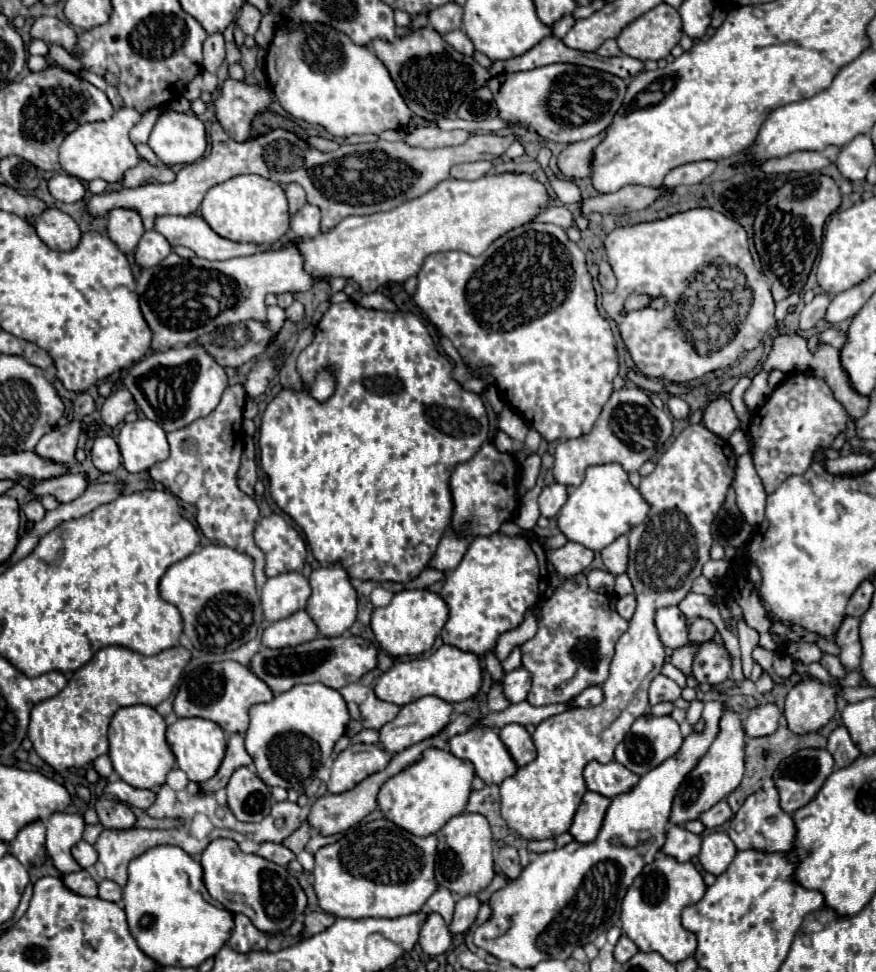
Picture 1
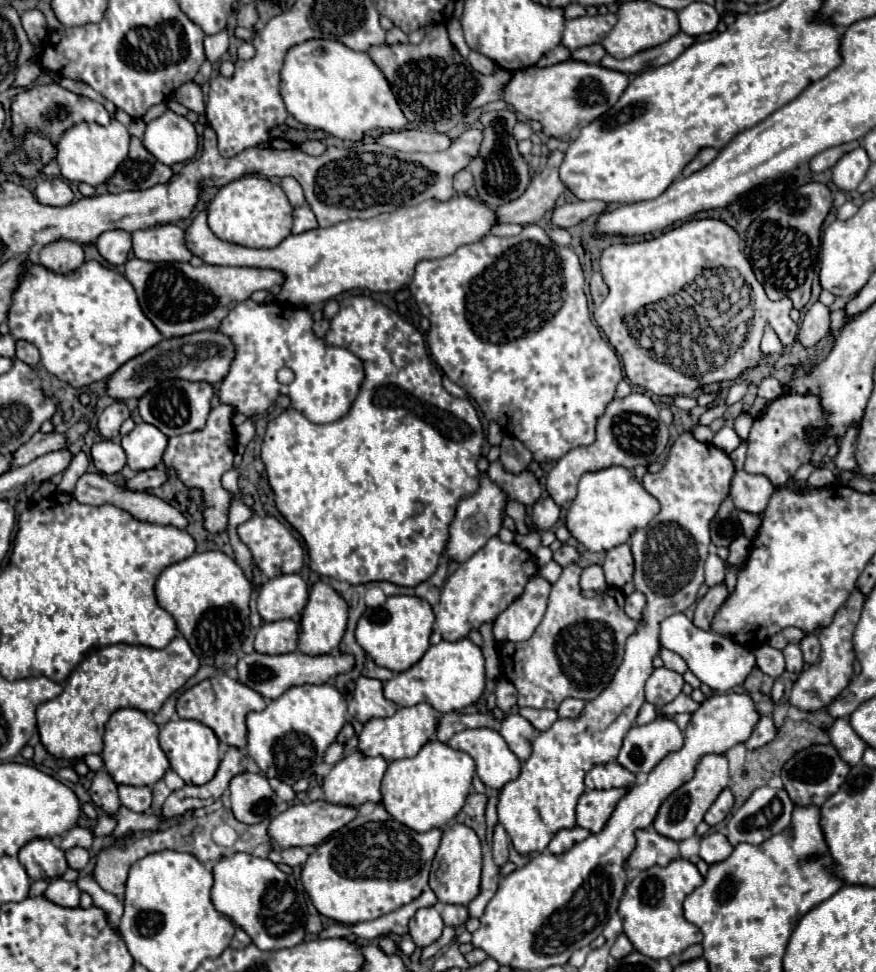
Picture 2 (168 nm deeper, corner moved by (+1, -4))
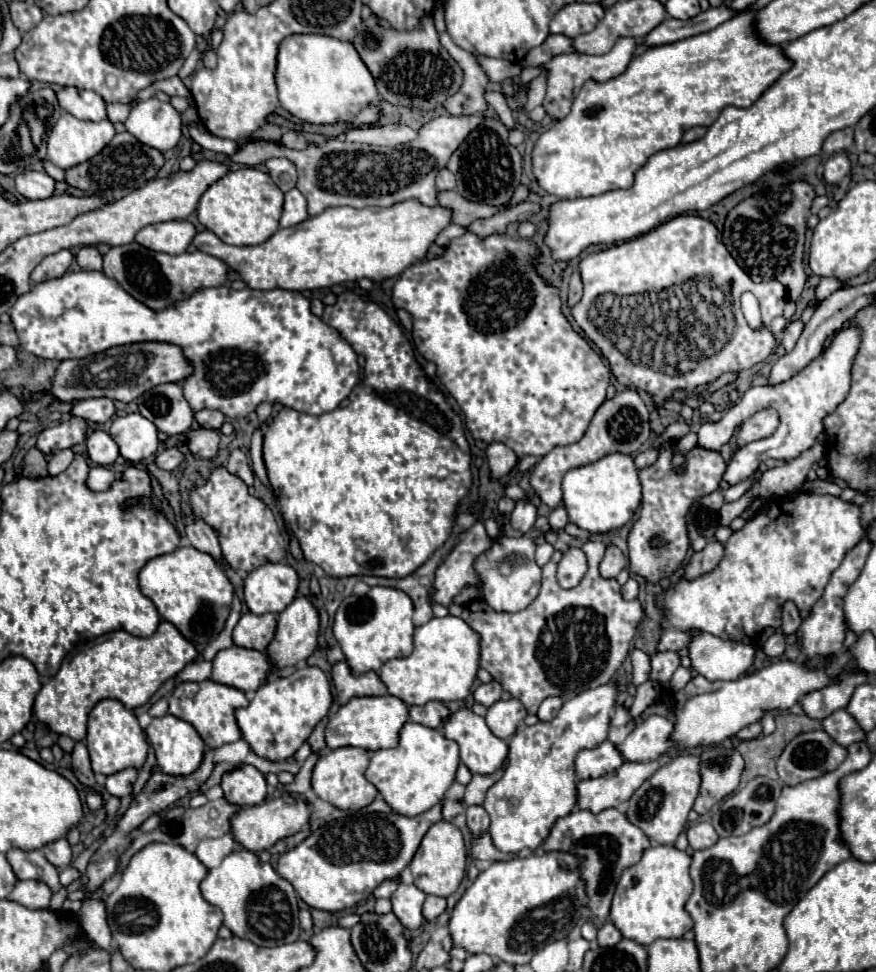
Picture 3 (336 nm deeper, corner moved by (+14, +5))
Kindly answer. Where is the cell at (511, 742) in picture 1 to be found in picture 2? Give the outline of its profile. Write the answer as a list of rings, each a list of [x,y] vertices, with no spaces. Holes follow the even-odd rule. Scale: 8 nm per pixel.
[[[509,714],[503,718],[499,734],[505,738],[509,750],[519,760],[527,760],[527,756],[531,754],[531,740],[537,734],[529,720],[525,720],[521,714]]]

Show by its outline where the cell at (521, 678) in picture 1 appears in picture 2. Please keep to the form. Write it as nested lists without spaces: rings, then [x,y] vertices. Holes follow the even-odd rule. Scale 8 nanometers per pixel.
[[[501,678],[497,682],[497,690],[495,690],[495,698],[497,698],[497,708],[501,708],[505,714],[517,704],[517,692],[515,692],[515,686]]]

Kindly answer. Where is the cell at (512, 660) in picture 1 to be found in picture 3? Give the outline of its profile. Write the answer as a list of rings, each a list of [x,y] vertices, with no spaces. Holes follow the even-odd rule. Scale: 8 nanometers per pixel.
[[[472,709],[456,711],[444,723],[444,735],[460,745],[460,761],[472,773],[494,773],[506,761],[506,741],[492,735],[486,721],[472,713]]]

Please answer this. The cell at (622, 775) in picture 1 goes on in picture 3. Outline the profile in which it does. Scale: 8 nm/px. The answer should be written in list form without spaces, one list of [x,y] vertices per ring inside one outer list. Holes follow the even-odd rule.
[[[604,741],[602,745],[594,749],[584,749],[576,755],[574,765],[576,778],[580,781],[602,777],[608,775],[610,771],[616,771],[622,763],[624,759],[616,751],[614,743]]]

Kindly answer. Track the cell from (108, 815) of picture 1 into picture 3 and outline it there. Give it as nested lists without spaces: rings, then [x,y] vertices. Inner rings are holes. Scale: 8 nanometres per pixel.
[[[76,743],[74,751],[72,751],[72,769],[82,785],[86,785],[90,789],[96,785],[96,779],[94,779],[92,767],[90,767],[90,759],[88,759],[88,749],[84,743]]]

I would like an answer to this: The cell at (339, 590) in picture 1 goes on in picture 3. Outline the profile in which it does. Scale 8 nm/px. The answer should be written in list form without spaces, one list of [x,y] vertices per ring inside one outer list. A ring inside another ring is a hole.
[[[298,595],[280,615],[278,615],[278,629],[276,635],[272,639],[272,643],[268,645],[268,659],[274,665],[276,673],[284,673],[284,669],[296,667],[298,663],[306,661],[314,649],[318,647],[318,635],[320,635],[320,615],[318,609],[312,605],[310,597]]]

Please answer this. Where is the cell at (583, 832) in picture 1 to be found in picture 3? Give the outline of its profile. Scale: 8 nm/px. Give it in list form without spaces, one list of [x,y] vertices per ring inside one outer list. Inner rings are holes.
[[[658,761],[648,763],[624,763],[616,771],[598,777],[580,781],[578,789],[578,807],[592,813],[602,813],[606,809],[618,807],[622,801],[628,801],[630,795],[660,767]]]

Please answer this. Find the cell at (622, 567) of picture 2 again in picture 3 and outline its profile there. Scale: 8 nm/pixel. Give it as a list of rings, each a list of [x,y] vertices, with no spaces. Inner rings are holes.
[[[608,543],[606,545],[606,553],[604,553],[604,559],[600,563],[600,575],[602,577],[616,577],[622,569],[626,567],[626,557],[624,553],[614,545],[614,543]]]

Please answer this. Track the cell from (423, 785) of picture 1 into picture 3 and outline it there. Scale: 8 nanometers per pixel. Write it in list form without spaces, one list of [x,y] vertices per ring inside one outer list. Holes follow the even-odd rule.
[[[408,721],[400,731],[400,743],[396,749],[380,749],[372,753],[366,779],[378,789],[392,811],[404,817],[416,817],[444,799],[454,783],[458,763],[458,743],[446,739],[438,729]]]

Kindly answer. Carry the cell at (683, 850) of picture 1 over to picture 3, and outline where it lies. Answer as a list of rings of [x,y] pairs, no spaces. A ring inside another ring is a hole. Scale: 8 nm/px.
[[[574,809],[570,815],[558,819],[550,835],[544,841],[544,851],[568,851],[574,855],[582,855],[584,863],[580,865],[582,877],[586,879],[586,895],[588,895],[588,907],[592,911],[592,921],[596,927],[600,927],[610,911],[610,901],[614,895],[614,887],[618,883],[620,873],[634,865],[642,851],[650,847],[650,839],[642,833],[640,827],[634,827],[626,815],[618,809],[608,809],[598,815],[582,809]]]

